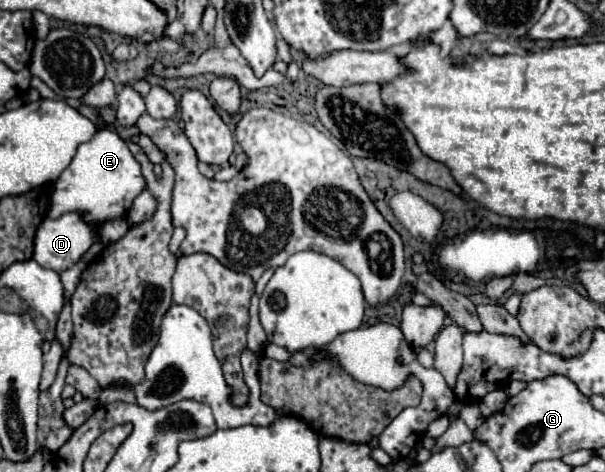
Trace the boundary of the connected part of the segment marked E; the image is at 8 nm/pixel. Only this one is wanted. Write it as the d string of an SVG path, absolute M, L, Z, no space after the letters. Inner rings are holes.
M100 129L90 141L78 147L72 163L54 181L48 217L58 219L64 213L78 213L86 223L94 223L98 227L106 221L128 215L132 201L144 191L144 187L146 181L142 177L140 163L130 153L126 141L110 129Z

